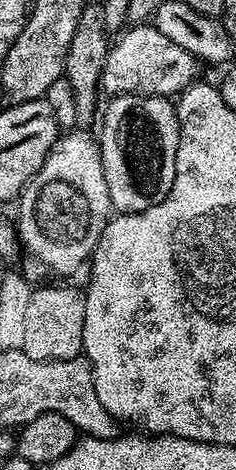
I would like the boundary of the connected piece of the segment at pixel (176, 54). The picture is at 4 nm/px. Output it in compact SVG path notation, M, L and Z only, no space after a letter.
M135 23L131 30L107 50L101 89L104 94L136 93L146 97L174 98L200 80L201 62L177 47L151 23Z

